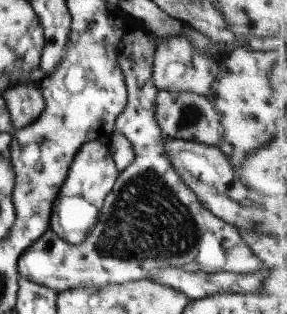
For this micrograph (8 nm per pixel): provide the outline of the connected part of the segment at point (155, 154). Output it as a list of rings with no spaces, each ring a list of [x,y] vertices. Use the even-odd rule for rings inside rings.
[[[137,22],[134,26],[125,25],[121,33],[122,37],[115,52],[126,86],[126,103],[115,117],[114,130],[122,133],[131,143],[134,159],[117,175],[101,205],[99,218],[87,238],[81,244],[71,245],[61,240],[52,230],[47,229],[18,257],[18,276],[59,292],[79,286],[101,289],[109,284],[119,285],[135,280],[146,280],[155,271],[166,266],[176,266],[185,272],[233,274],[259,272],[263,266],[243,242],[239,230],[207,211],[189,187],[185,186],[167,158],[164,151],[164,136],[161,135],[154,117],[155,97],[158,91],[156,86],[153,86],[151,77],[155,35]]]

